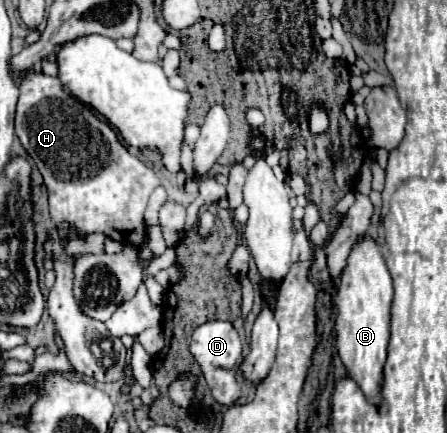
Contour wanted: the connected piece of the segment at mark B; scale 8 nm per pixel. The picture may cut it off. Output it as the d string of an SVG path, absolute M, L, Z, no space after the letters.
M362 235L354 243L348 255L348 263L340 277L338 293L334 299L334 337L348 375L354 377L354 381L358 381L366 397L370 397L370 401L374 403L378 403L382 367L386 361L386 347L390 339L390 305L392 279L386 269L380 247L372 237Z

